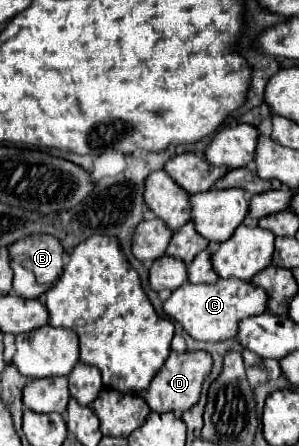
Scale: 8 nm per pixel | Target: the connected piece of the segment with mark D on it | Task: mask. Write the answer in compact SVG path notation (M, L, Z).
M171 351L171 355L167 357L163 367L155 375L155 379L151 381L149 389L143 391L141 395L147 401L147 405L151 407L151 411L157 411L157 413L181 411L183 413L199 401L203 381L211 373L211 365L213 365L213 359L207 351L183 351L183 353Z

